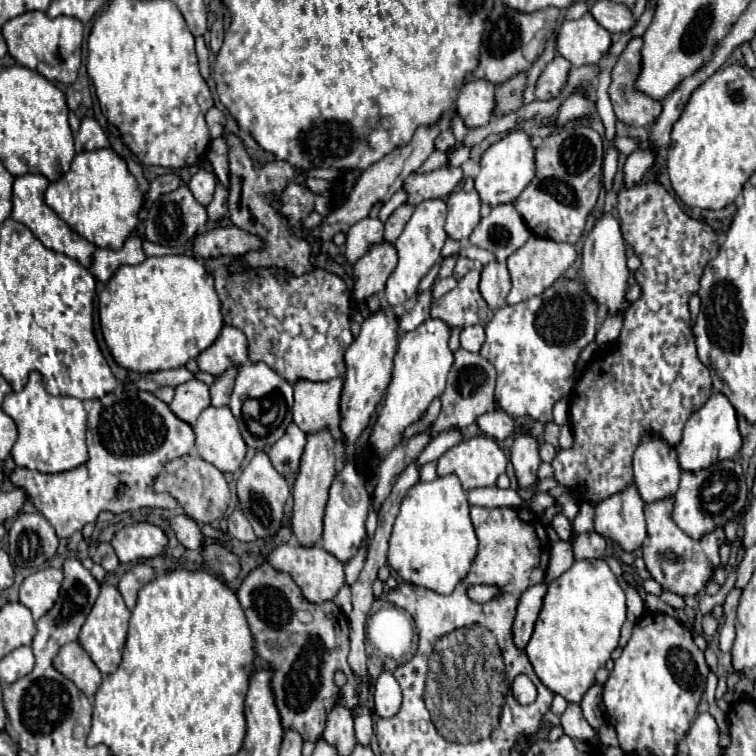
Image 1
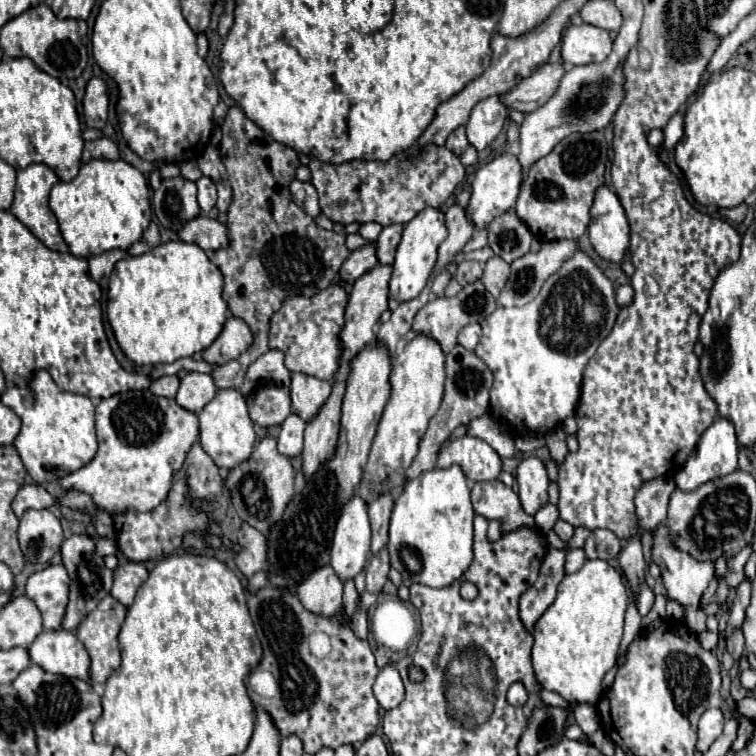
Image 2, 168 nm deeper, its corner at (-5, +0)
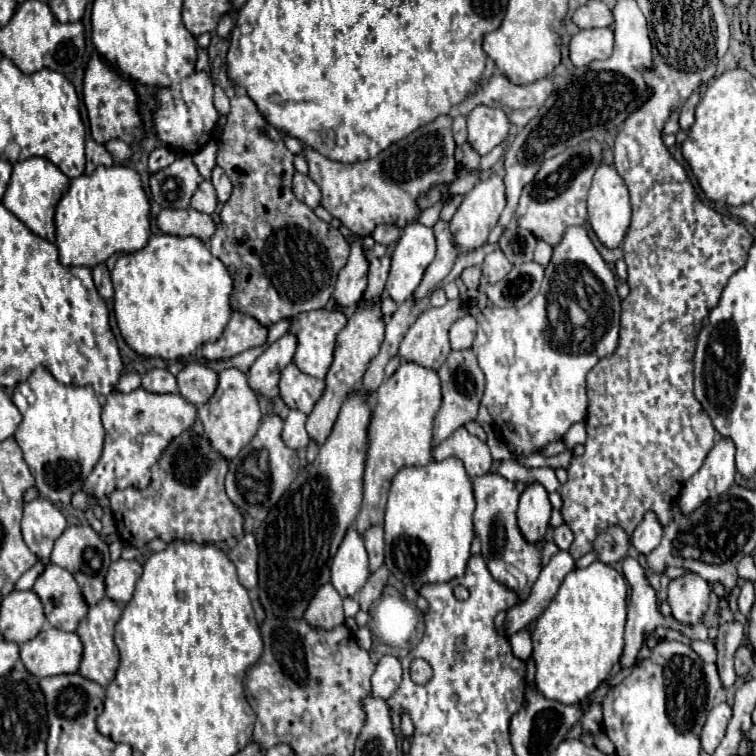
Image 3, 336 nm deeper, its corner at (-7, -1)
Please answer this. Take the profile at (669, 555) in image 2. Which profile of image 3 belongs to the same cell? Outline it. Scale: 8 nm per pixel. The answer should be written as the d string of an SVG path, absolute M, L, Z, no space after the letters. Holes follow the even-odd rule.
M686 571L668 585L668 603L672 607L672 615L684 625L694 625L702 619L708 609L708 595L708 581L694 571Z

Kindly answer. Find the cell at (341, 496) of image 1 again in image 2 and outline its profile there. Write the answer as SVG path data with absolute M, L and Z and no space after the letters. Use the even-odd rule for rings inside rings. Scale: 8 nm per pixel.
M354 496L338 518L332 542L332 568L342 582L354 580L366 566L370 554L368 508L360 496Z

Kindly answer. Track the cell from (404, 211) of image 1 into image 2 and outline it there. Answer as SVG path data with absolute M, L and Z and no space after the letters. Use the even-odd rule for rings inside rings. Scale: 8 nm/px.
M390 224L384 226L378 240L376 240L376 256L378 256L378 264L392 264L394 262L394 254L396 254L396 246L400 244L402 238L402 224Z

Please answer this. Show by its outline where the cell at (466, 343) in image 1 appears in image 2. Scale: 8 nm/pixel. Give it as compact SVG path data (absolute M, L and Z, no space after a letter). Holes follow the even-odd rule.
M480 324L464 326L464 328L458 332L458 344L460 344L460 346L464 346L466 350L474 350L474 348L476 348L476 344L480 342L480 334L482 334Z

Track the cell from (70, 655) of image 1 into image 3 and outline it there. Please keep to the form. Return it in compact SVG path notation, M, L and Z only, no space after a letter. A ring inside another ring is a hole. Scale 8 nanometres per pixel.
M46 627L36 639L20 645L20 659L36 677L78 673L82 661L82 643L76 633Z

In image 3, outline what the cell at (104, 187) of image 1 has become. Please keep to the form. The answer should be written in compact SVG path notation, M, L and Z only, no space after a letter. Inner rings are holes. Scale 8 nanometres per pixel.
M126 165L96 167L92 175L70 181L56 205L56 247L62 265L94 267L116 251L134 253L150 239L150 201L140 173Z

